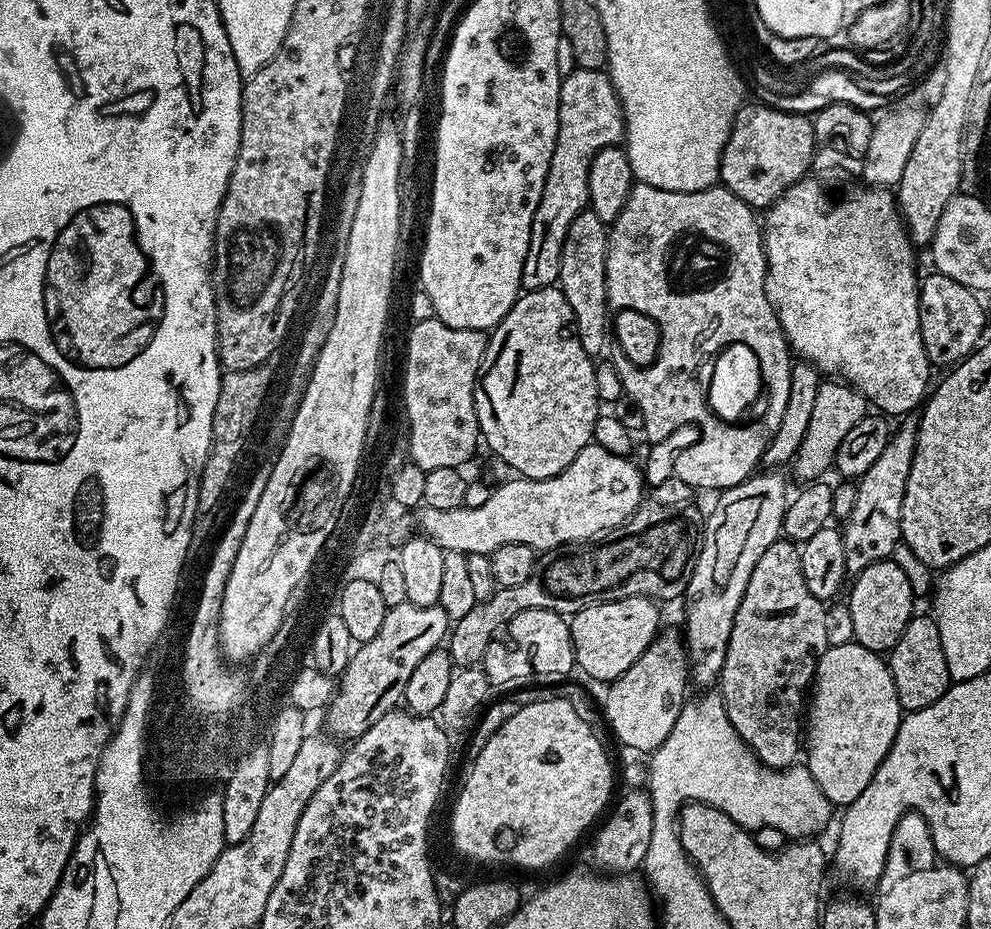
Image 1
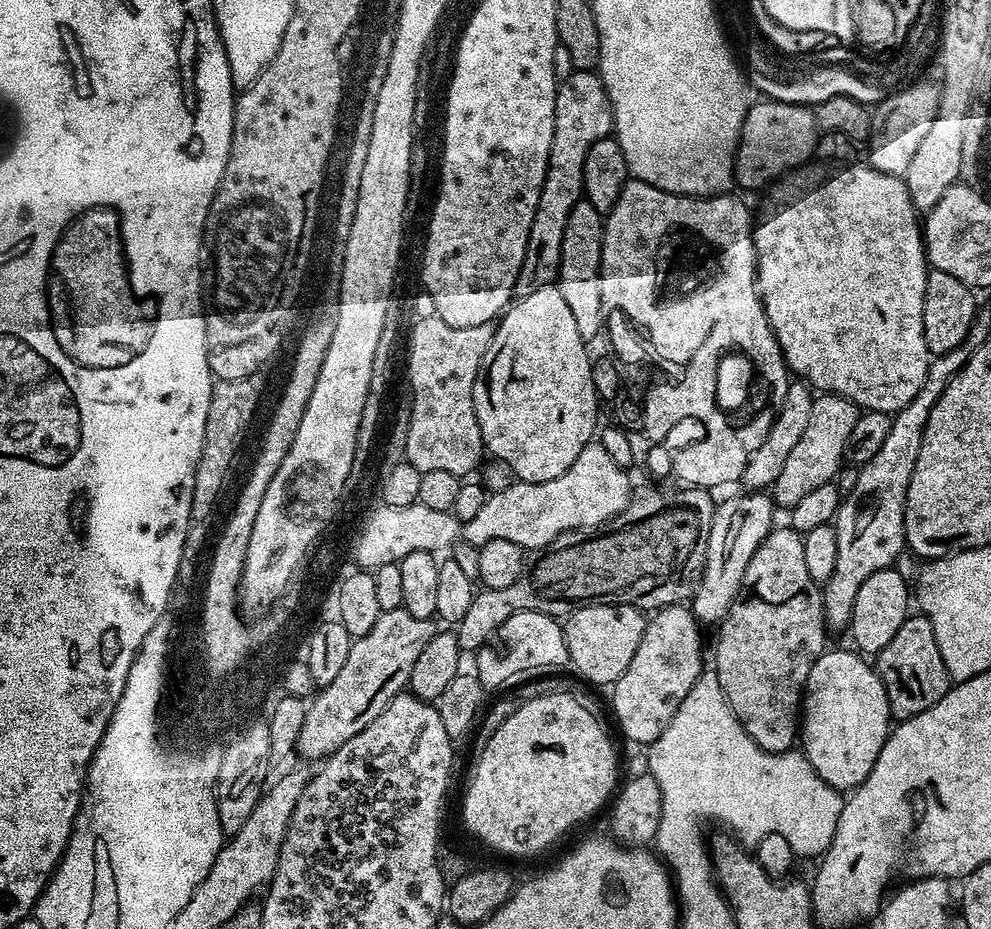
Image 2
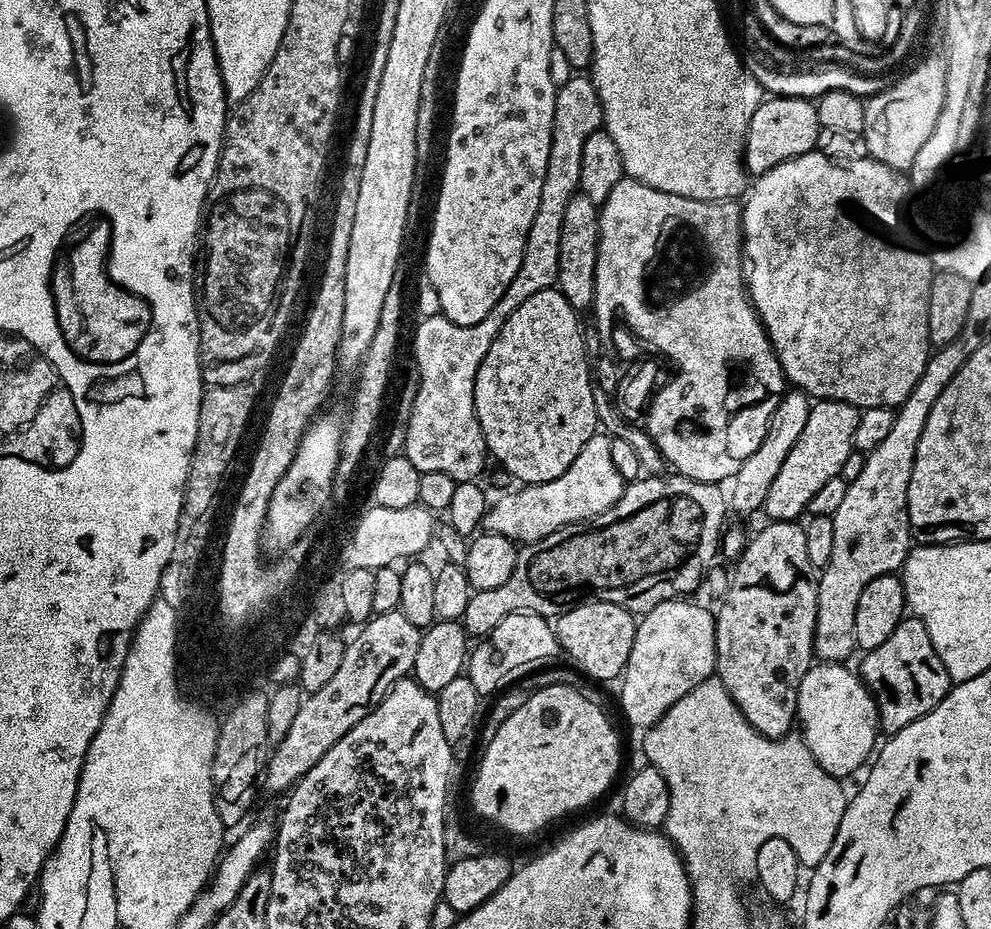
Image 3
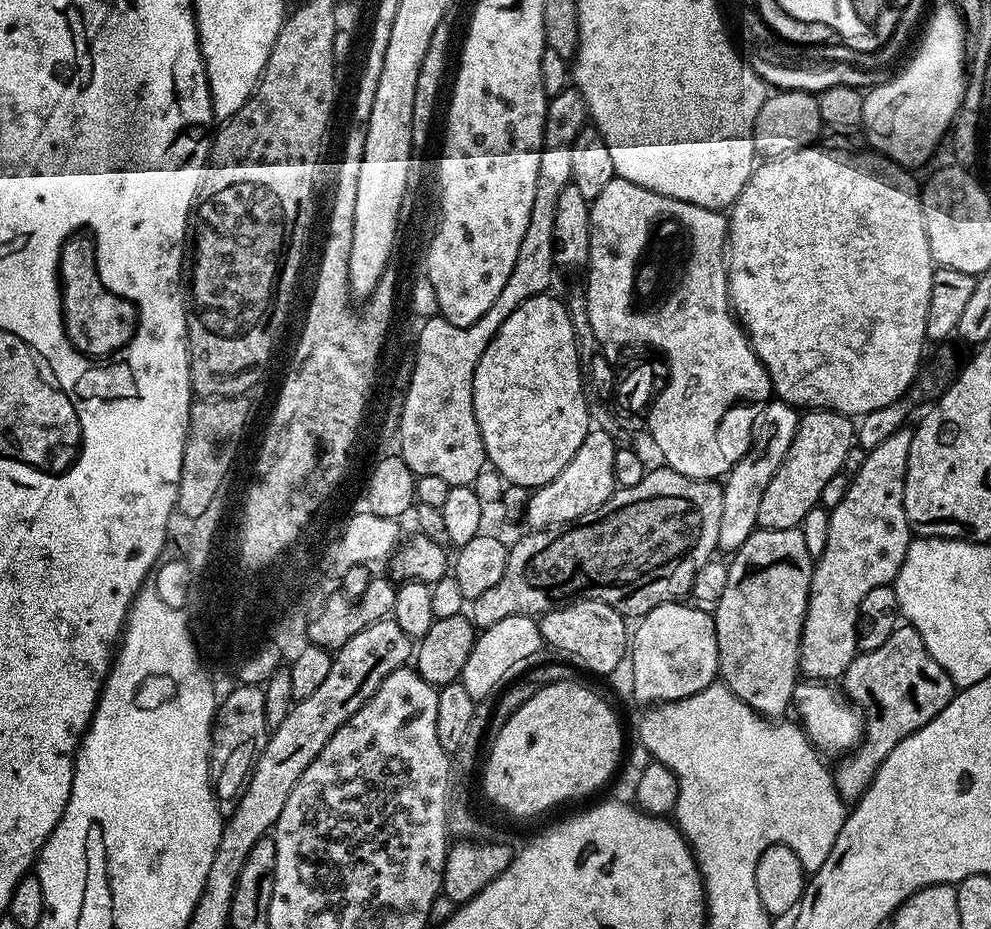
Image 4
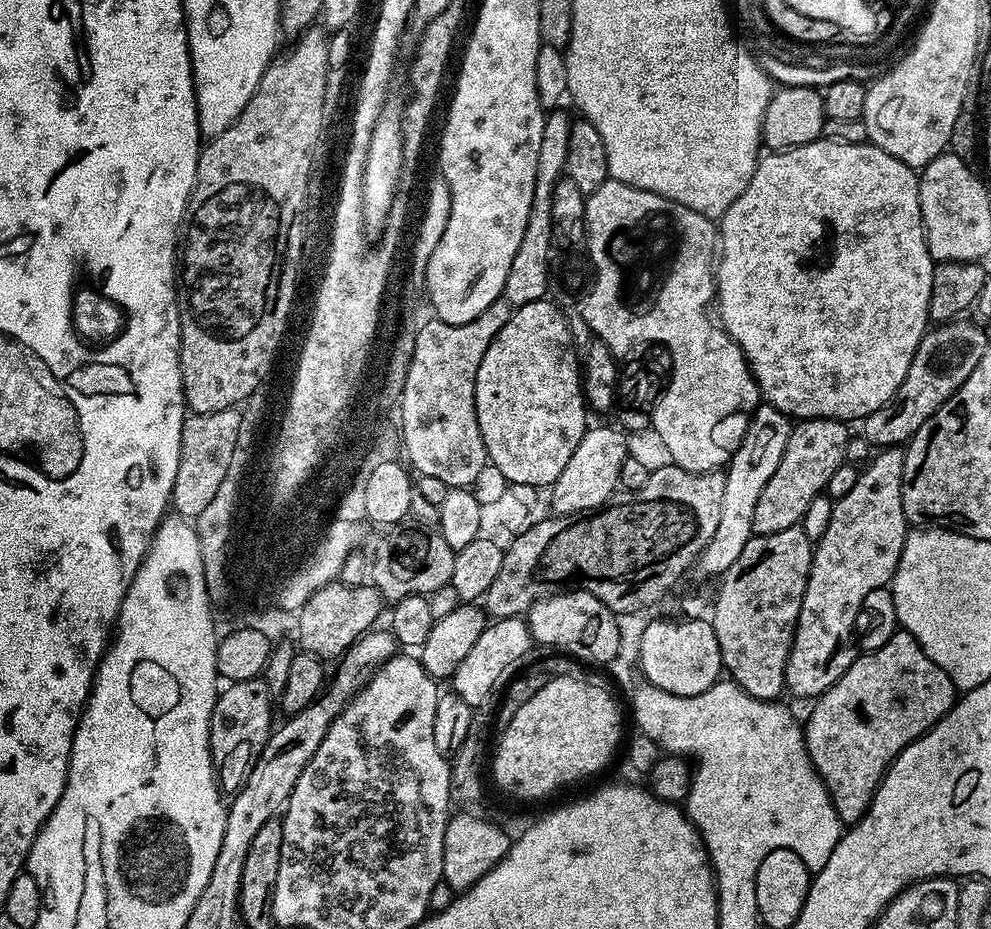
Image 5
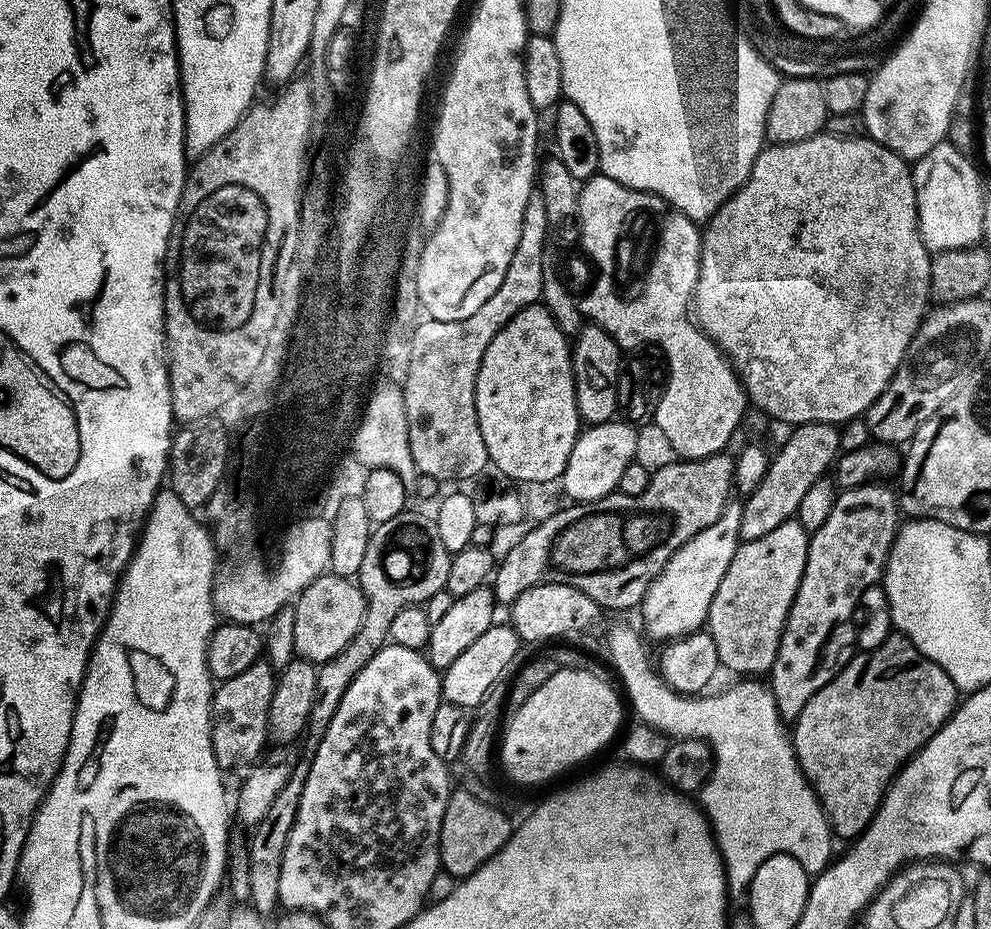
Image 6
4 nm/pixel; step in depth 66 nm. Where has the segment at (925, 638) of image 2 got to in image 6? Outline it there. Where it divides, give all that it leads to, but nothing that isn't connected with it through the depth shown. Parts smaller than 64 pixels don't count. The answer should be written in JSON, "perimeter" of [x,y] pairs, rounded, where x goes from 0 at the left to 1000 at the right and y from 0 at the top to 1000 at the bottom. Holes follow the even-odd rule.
{"perimeter":[[[910,682],[896,685],[890,695],[877,702],[865,701],[863,705],[837,736],[836,733],[828,735],[821,751],[817,751],[802,772],[803,785],[800,783],[797,788],[803,818],[815,843],[822,848],[841,897],[853,906],[871,898],[905,831],[967,761],[967,746],[963,734],[959,734],[959,726],[955,726],[951,717],[938,713],[938,708],[930,705],[922,691]]]}

